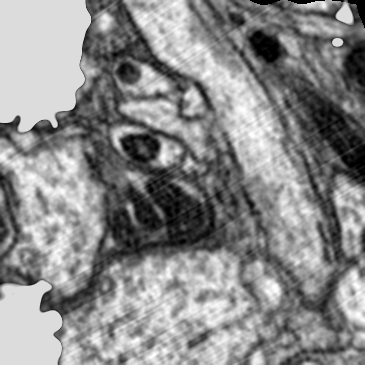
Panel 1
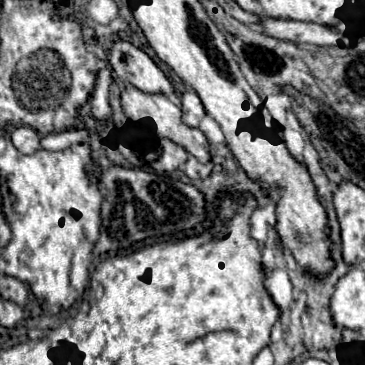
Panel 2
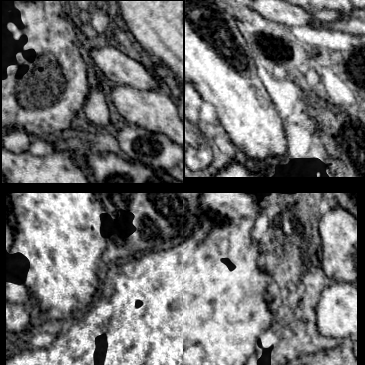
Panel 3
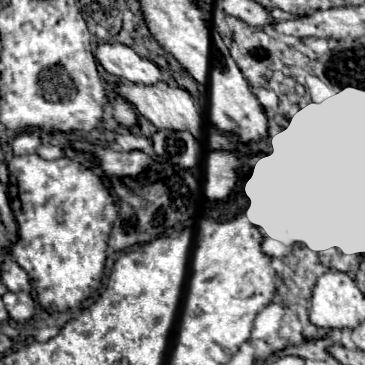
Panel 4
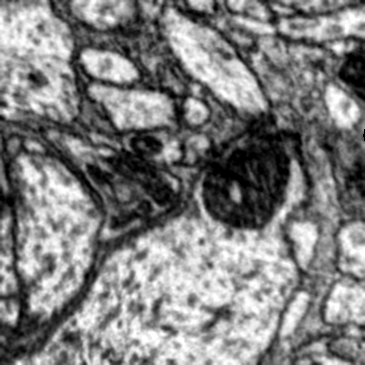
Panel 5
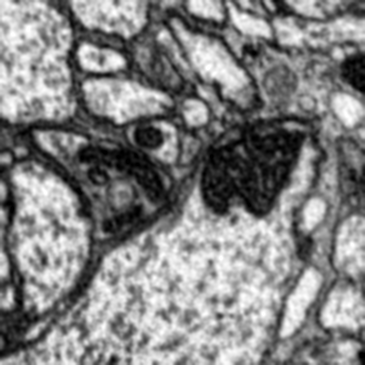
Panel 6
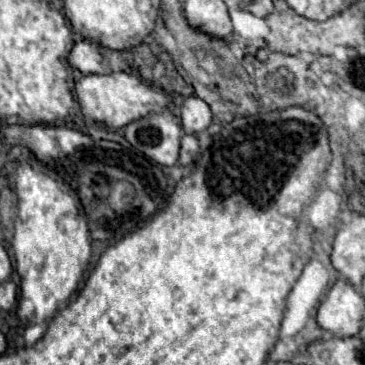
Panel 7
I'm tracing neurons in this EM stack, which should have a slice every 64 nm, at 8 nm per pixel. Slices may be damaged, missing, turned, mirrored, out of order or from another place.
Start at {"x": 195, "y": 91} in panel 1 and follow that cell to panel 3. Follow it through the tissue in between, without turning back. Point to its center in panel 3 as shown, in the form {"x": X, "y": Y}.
{"x": 190, "y": 101}

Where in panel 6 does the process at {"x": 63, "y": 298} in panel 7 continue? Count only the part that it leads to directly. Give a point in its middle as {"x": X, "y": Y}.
{"x": 50, "y": 240}

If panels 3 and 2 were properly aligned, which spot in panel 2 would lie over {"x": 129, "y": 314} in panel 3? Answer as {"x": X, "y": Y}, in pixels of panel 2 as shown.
{"x": 113, "y": 307}

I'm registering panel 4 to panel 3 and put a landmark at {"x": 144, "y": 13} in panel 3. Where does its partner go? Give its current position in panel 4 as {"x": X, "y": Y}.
{"x": 157, "y": 13}

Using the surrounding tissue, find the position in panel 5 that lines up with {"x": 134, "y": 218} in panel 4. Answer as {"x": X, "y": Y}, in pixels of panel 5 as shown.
{"x": 121, "y": 212}

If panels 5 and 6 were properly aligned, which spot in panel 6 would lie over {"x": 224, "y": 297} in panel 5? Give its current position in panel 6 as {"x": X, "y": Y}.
{"x": 220, "y": 296}

